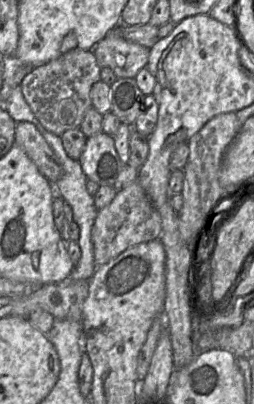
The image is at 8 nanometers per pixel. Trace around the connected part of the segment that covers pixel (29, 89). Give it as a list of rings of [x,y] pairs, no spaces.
[[[74,49],[46,64],[35,67],[22,80],[22,94],[36,119],[45,130],[57,136],[65,131],[79,128],[85,112],[92,107],[90,90],[94,83],[101,80],[101,67],[98,65],[93,50]]]

